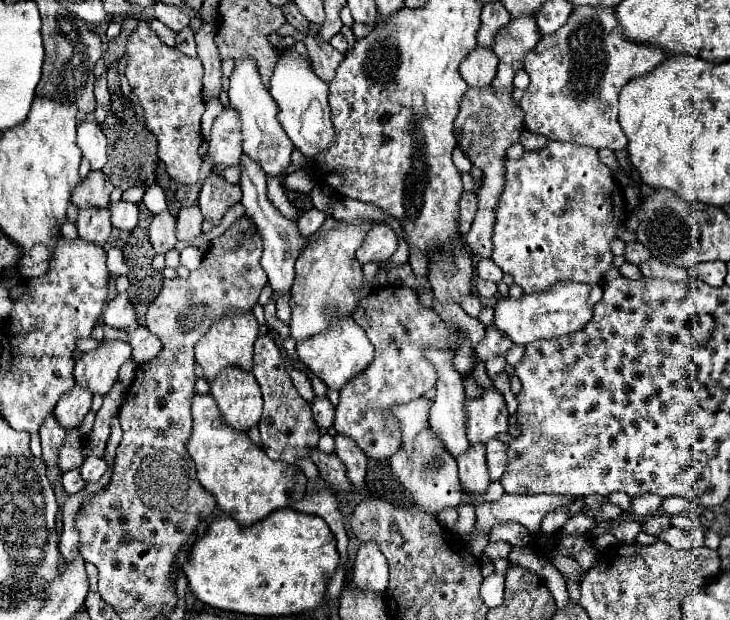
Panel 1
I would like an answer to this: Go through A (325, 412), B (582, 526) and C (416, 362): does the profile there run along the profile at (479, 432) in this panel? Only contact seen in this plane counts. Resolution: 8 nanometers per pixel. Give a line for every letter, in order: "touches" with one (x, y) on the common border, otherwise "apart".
A: apart
B: apart
C: apart

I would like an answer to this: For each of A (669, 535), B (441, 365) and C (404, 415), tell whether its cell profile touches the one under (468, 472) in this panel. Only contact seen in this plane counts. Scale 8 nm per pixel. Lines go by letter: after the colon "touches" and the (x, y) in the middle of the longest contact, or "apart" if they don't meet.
A: apart
B: touches (464, 452)
C: apart

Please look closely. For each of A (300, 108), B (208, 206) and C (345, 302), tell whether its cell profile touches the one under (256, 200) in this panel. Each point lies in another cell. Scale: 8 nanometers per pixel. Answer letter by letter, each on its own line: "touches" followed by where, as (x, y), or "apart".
A: apart
B: touches (241, 191)
C: touches (294, 266)

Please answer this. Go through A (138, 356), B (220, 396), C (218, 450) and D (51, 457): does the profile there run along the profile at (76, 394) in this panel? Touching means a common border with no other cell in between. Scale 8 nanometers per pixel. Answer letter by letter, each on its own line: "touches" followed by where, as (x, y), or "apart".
A: apart
B: apart
C: apart
D: touches (58, 422)

